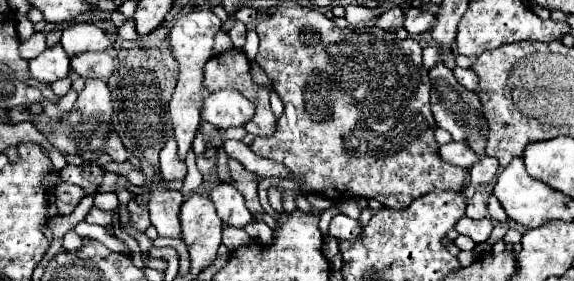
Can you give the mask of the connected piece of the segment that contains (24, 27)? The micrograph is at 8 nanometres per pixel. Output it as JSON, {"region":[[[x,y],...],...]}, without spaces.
{"region":[[[21,16],[19,18],[19,38],[21,40],[27,40],[35,34],[35,28],[33,28],[33,22],[27,18],[27,16]]]}

